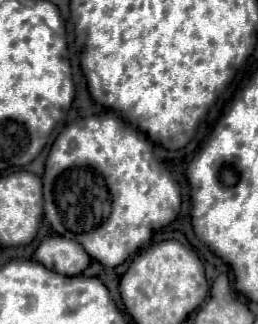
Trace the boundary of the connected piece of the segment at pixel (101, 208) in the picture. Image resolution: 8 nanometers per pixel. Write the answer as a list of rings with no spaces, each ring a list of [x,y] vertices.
[[[111,112],[87,116],[63,128],[47,156],[43,188],[45,220],[51,228],[65,238],[77,240],[91,258],[111,268],[123,264],[129,256],[141,250],[151,240],[153,232],[171,224],[181,210],[181,188],[173,174],[155,160],[153,142]]]

